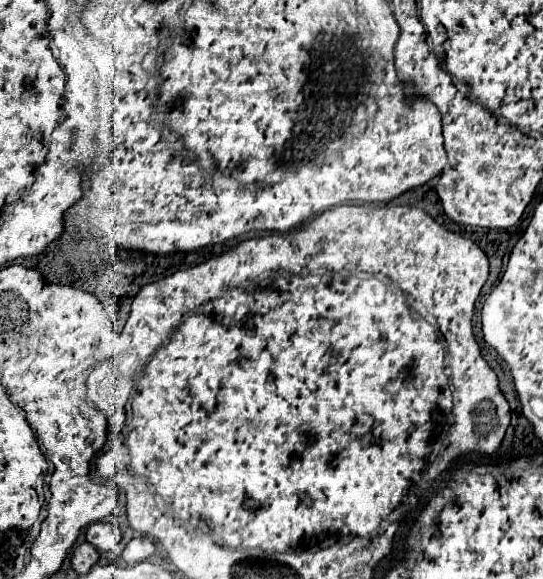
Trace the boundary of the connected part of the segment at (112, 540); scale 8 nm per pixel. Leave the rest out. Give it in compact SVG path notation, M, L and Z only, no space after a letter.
M100 521L88 527L86 541L92 543L98 551L112 551L122 541L122 531L112 523Z

